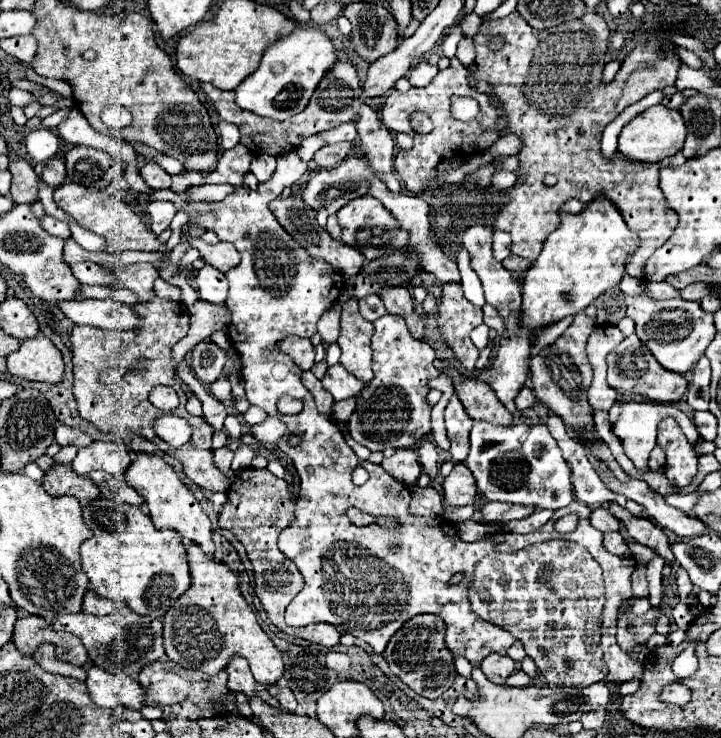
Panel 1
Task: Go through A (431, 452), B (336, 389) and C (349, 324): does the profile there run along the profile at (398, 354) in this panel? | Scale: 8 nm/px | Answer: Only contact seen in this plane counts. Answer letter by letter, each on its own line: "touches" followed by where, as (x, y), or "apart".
A: touches (421, 440)
B: touches (361, 390)
C: touches (372, 354)

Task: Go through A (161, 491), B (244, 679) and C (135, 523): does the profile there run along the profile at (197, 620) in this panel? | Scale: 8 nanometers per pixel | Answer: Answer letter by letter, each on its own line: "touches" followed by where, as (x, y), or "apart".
A: touches (201, 548)
B: touches (249, 667)
C: touches (189, 584)

